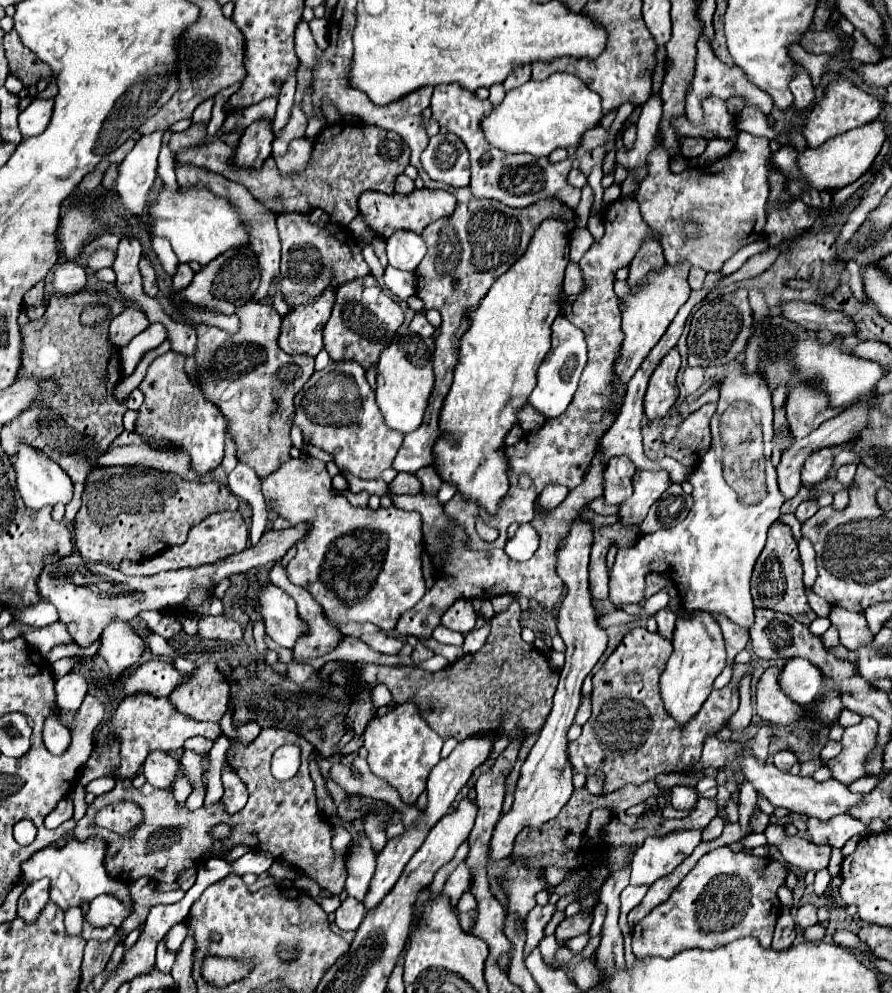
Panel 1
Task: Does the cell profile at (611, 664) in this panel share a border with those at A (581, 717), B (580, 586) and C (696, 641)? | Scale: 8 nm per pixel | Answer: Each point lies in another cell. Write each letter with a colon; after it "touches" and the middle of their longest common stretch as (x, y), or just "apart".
A: touches (590, 712)
B: touches (569, 757)
C: touches (661, 698)

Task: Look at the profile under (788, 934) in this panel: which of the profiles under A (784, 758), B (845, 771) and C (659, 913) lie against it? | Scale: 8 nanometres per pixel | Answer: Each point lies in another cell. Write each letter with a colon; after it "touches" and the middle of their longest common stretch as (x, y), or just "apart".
A: apart
B: apart
C: touches (774, 928)

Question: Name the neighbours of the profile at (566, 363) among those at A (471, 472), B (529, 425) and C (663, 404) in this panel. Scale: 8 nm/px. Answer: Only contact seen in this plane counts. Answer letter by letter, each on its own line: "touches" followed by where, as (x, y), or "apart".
A: touches (543, 358)
B: touches (536, 410)
C: apart

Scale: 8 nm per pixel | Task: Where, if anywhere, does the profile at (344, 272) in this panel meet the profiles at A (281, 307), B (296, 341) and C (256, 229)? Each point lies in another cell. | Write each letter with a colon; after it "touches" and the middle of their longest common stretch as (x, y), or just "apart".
A: touches (283, 293)
B: touches (316, 299)
C: touches (280, 245)

